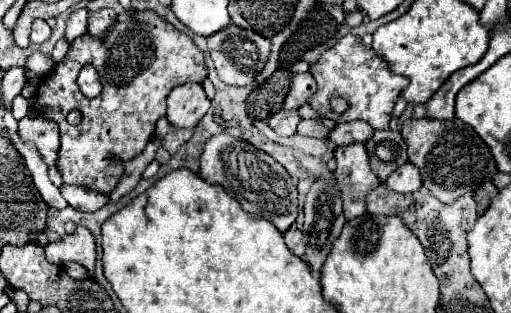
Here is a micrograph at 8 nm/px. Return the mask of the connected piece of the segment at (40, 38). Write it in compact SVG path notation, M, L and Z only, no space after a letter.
M38 18L38 20L32 24L30 40L32 40L34 44L42 44L44 40L50 38L50 34L52 34L52 30L50 30L50 26L46 24L46 20L40 20L40 18Z

